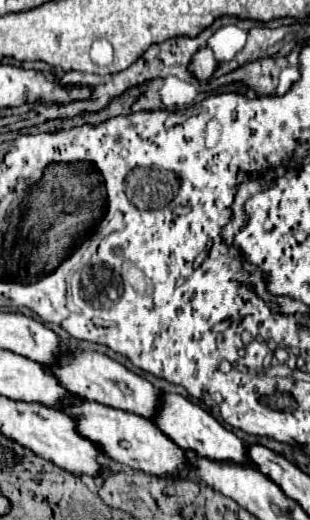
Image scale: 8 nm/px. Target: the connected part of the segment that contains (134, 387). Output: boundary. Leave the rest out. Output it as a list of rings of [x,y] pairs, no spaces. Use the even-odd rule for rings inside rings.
[[[73,350],[71,354],[61,358],[59,366],[53,366],[51,370],[69,392],[73,392],[85,400],[93,400],[93,402],[99,402],[99,404],[105,404],[105,406],[111,406],[117,410],[125,410],[125,412],[131,412],[131,414],[137,414],[137,416],[143,416],[149,420],[157,416],[157,410],[161,406],[163,390],[155,388],[147,378],[131,372],[123,364],[119,364],[99,352]]]

